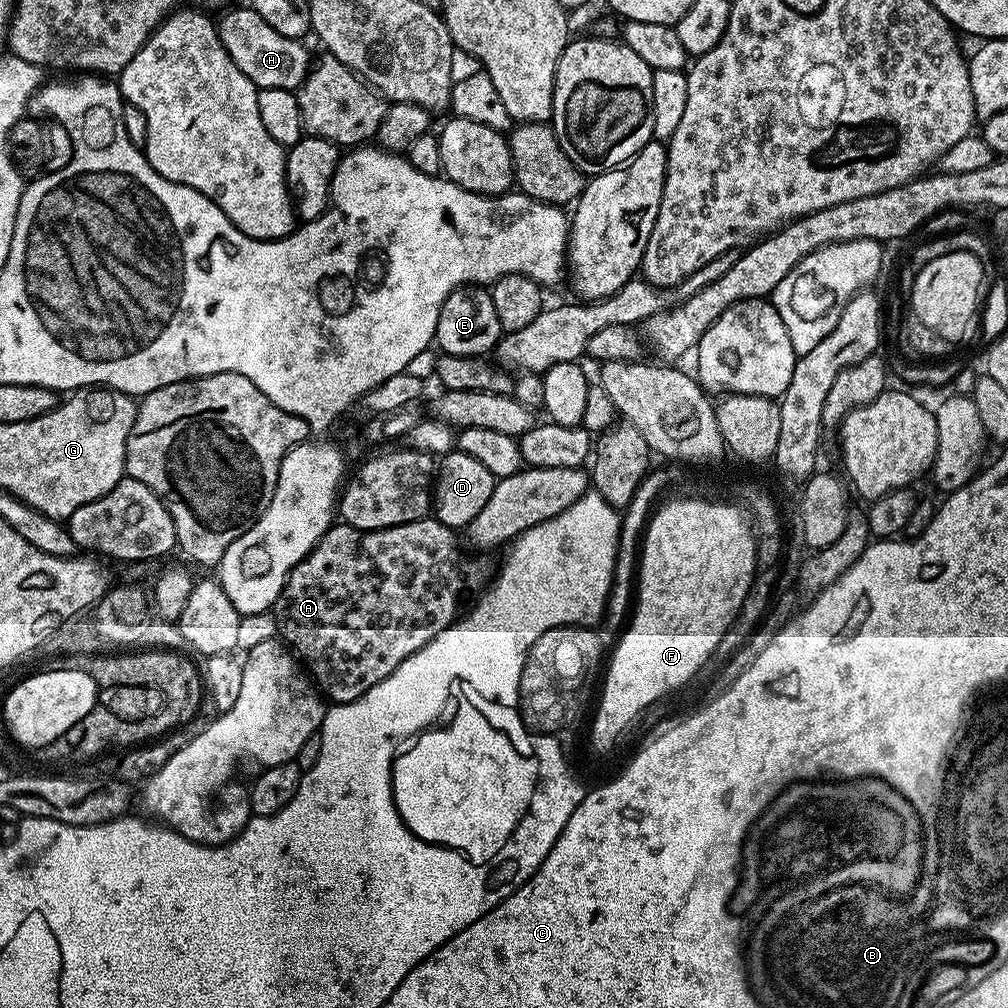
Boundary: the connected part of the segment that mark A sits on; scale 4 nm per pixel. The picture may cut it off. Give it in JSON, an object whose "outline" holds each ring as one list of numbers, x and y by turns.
{"outline":[[435,518,415,520,393,528,379,528,377,532,362,532,359,528,351,528,349,524,336,522,317,542,312,553,292,568,291,574,288,575,288,581,285,582,274,605,276,630,279,639,298,657,301,665,306,669,307,675,314,681,315,687,332,704,354,702,362,694,366,694,366,690,370,690,378,682,382,682,390,674,394,674,394,670,398,670,400,663,406,658,410,658,410,654,422,650,422,646,429,644,439,632,456,623,458,613,456,613,455,598,452,596,432,596,432,584,436,588,448,588,460,575,476,576,480,572,479,566,474,561,456,560,456,536,457,533,453,529,447,528,442,521]]}

